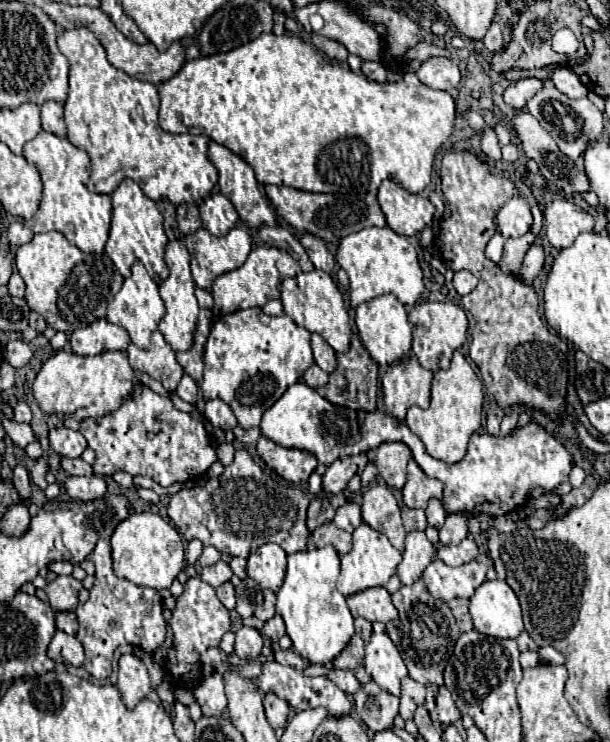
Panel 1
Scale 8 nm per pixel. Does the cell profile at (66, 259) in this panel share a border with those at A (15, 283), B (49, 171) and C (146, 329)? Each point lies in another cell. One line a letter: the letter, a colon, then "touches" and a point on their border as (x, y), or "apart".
A: touches (21, 279)
B: touches (69, 241)
C: touches (112, 298)

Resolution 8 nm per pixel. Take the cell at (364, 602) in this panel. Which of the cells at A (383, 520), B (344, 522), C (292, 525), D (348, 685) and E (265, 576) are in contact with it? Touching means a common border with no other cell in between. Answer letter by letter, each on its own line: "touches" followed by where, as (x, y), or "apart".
A: apart
B: apart
C: apart
D: apart
E: apart

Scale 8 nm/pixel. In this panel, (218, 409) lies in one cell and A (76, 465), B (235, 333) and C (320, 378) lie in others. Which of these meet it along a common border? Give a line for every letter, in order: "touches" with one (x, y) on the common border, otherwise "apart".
A: apart
B: touches (227, 405)
C: apart

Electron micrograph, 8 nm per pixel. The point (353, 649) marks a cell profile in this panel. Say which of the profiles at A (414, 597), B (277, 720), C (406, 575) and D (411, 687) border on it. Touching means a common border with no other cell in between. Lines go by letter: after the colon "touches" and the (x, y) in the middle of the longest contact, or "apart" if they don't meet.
A: apart
B: apart
C: apart
D: apart

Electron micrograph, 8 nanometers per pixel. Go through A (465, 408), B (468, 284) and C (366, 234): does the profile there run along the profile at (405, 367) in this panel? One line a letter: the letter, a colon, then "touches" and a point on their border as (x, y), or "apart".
A: touches (418, 405)
B: apart
C: apart

